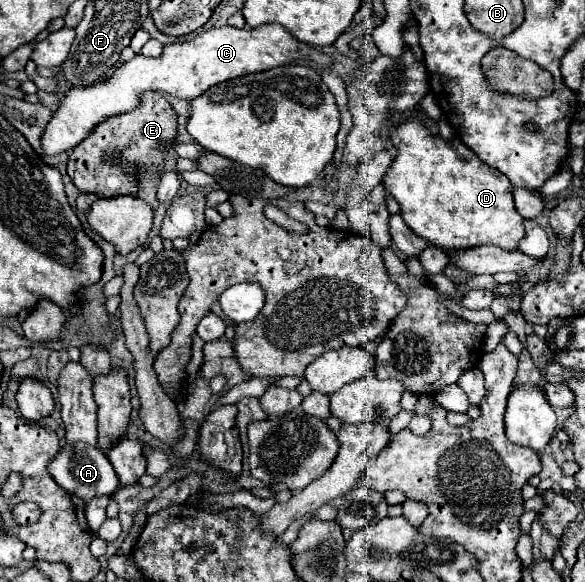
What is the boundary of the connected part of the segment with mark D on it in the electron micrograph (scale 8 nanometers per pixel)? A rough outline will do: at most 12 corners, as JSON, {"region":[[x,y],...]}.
{"region":[[419,120],[383,186],[443,252],[525,236],[505,174]]}

